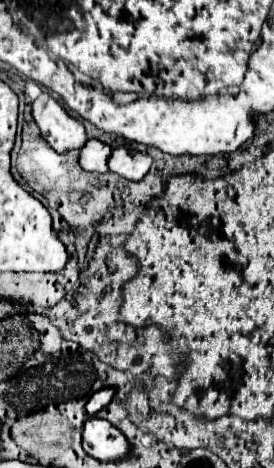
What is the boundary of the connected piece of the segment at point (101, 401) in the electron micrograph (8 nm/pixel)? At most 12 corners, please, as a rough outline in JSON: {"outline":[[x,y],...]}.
{"outline":[[100,389],[86,405],[88,415],[96,415],[114,397],[114,389]]}

